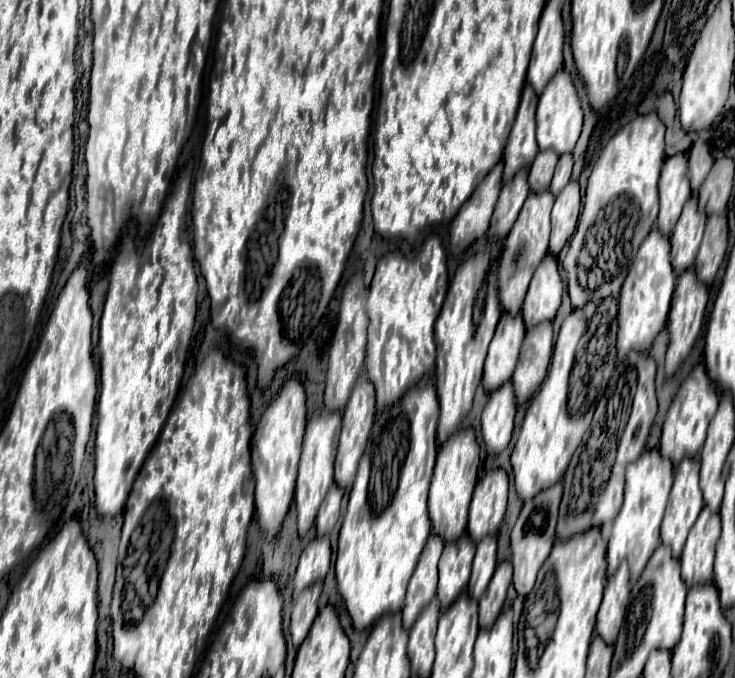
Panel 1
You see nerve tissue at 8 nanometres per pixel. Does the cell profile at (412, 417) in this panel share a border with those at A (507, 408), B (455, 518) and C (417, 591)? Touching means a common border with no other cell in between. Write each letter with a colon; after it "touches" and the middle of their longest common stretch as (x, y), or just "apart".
A: apart
B: touches (428, 489)
C: touches (413, 571)

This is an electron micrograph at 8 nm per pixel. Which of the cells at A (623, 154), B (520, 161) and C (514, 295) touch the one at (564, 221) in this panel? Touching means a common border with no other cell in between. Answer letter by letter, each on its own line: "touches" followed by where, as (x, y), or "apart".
A: touches (575, 226)
B: apart
C: touches (550, 223)

